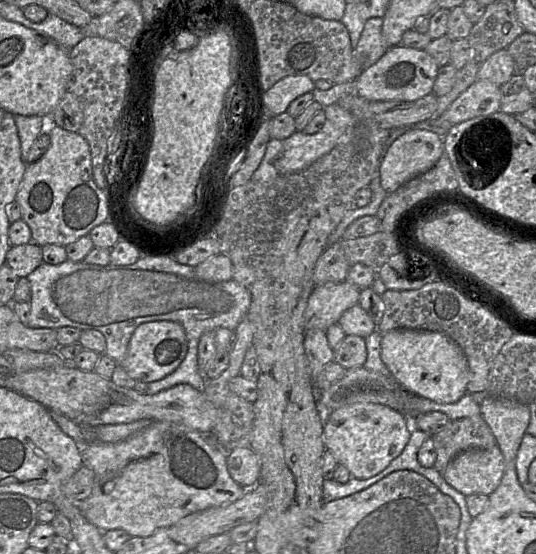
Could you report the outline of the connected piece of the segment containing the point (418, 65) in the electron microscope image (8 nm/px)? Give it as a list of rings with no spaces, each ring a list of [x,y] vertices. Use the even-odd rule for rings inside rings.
[[[401,44],[389,47],[372,66],[356,79],[356,93],[370,101],[415,101],[433,93],[439,66],[425,51]]]

